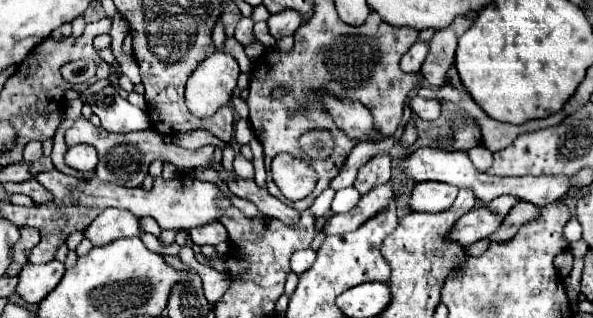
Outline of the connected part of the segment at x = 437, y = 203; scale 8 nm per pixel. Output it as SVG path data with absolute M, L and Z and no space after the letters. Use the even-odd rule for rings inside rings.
M425 181L425 183L415 183L413 195L411 195L411 211L429 211L429 213L439 213L445 211L453 205L457 197L457 187L441 183L441 181Z

